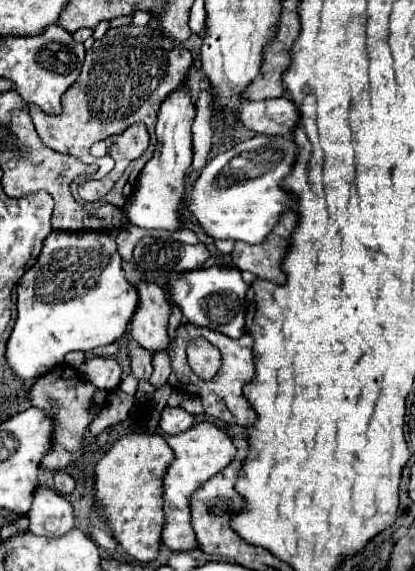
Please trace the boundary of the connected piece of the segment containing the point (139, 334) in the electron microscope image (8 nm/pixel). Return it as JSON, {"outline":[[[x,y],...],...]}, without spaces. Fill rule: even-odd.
{"outline":[[[138,284],[140,294],[140,310],[130,322],[130,336],[152,354],[162,352],[170,344],[168,336],[168,316],[170,302],[166,292],[156,284]]]}

